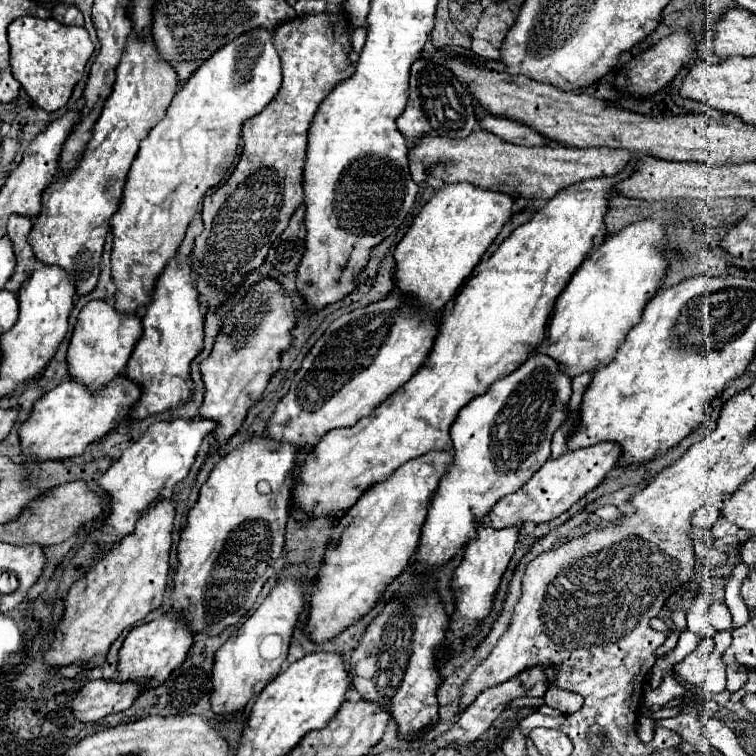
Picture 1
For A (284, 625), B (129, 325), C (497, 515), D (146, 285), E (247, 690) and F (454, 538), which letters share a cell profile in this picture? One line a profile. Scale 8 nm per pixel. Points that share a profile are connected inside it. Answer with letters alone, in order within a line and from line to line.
A E
B
C
D
F

